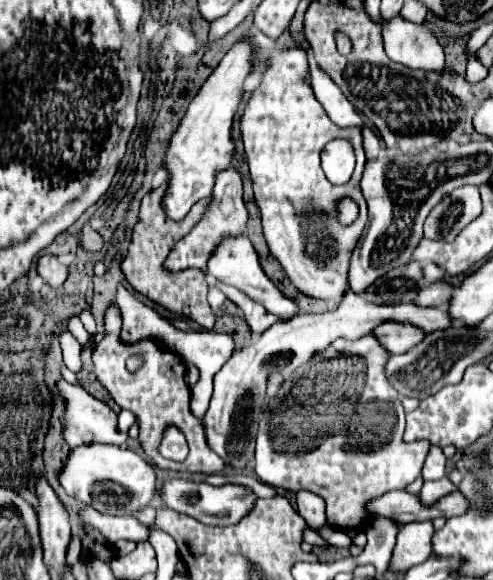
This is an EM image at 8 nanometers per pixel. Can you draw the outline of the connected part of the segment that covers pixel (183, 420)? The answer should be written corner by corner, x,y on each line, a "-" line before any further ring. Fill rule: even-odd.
112,305
106,311
105,327
110,331
94,349
92,353
92,363
94,363
94,373
98,377
98,381
106,387
106,391
114,397
114,401
122,407
128,409
136,415
138,419
138,441
144,449
144,453
150,457
152,465
158,469
176,469
176,471
190,471
190,473
218,473
224,469
224,461
208,447
206,443
206,435
204,435
204,423
202,419
194,417
194,413
190,411
190,389
184,383
184,363
180,357
176,357
170,351
162,351
154,339
142,339
138,343
132,345
124,345
120,341
120,331
122,326
122,317
118,307
-
132,355
140,355
142,357
142,365
138,371
128,371
126,369
126,361
-
166,423
174,423
182,429
182,433
186,435
190,453
182,463
164,459
158,455
156,447
160,443
162,437
162,429

